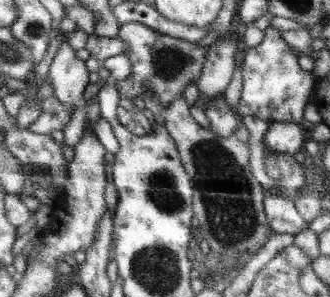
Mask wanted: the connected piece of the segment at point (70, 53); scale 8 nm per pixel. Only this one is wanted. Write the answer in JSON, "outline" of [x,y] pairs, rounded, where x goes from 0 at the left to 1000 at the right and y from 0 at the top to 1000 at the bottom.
{"outline":[[[194,131],[148,226],[145,259],[167,300],[164,327],[203,370],[230,364],[227,343],[248,337],[267,279],[285,256],[264,232],[258,205],[233,195],[227,165]]]}

